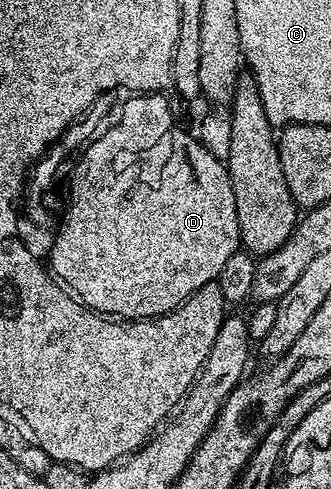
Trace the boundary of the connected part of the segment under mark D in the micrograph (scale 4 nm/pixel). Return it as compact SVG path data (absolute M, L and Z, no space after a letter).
M166 93L160 98L142 98L131 102L131 105L127 106L120 126L103 138L105 142L98 142L101 148L105 144L109 146L109 158L103 156L105 154L103 150L99 152L93 148L90 154L87 154L87 158L83 160L83 164L87 166L81 166L77 174L81 182L77 183L75 197L72 198L71 214L68 215L63 233L59 236L59 243L53 252L53 268L50 273L90 310L116 320L150 320L171 314L181 303L188 302L202 286L216 281L222 266L225 265L225 260L229 260L229 256L233 256L241 246L237 228L237 204L233 200L233 184L229 180L227 167L219 156L211 155L202 146L194 133L186 134L181 127L175 126L169 102Z

